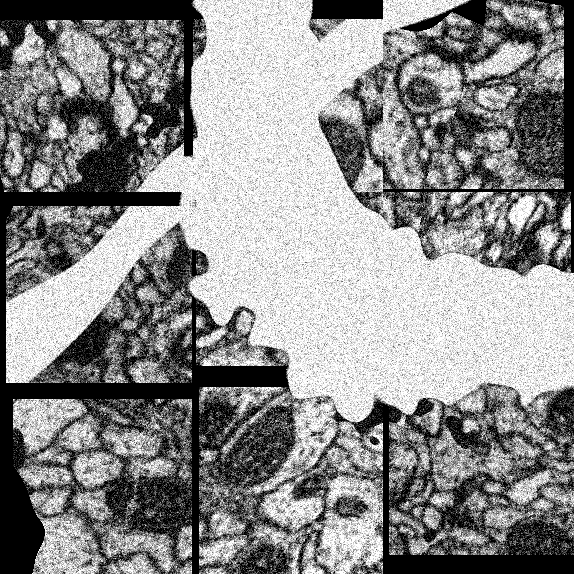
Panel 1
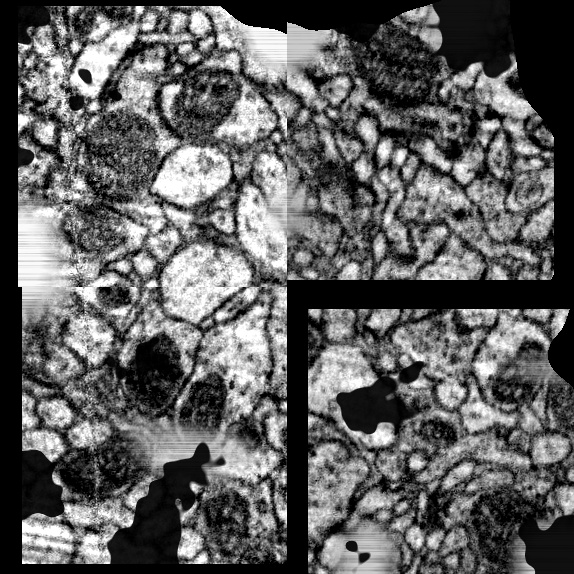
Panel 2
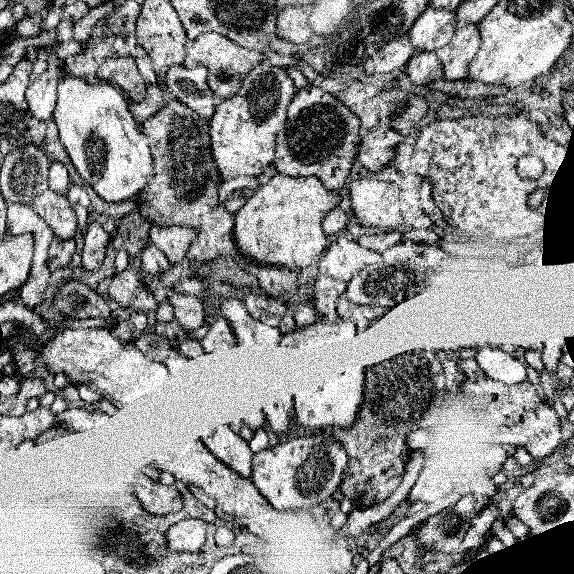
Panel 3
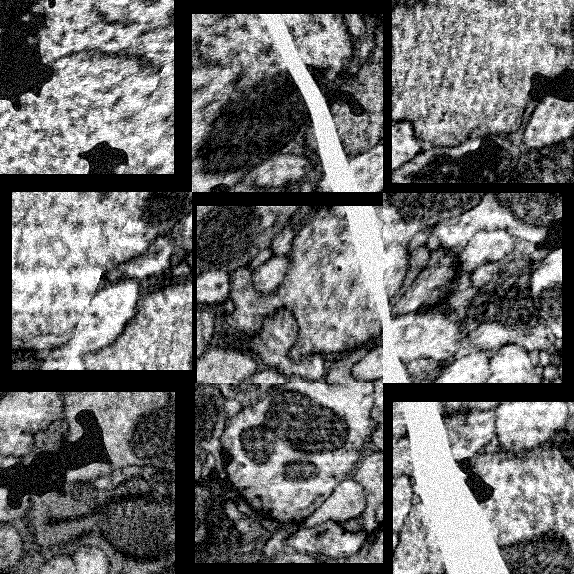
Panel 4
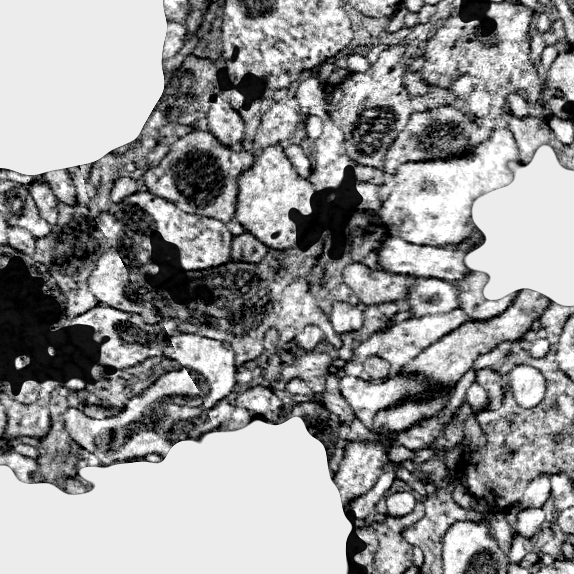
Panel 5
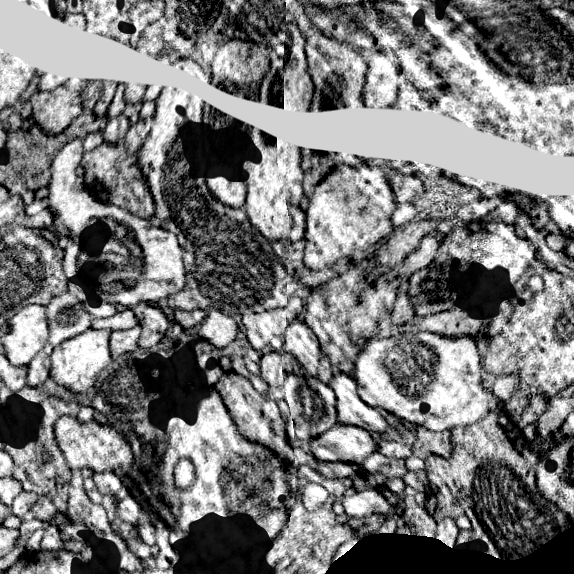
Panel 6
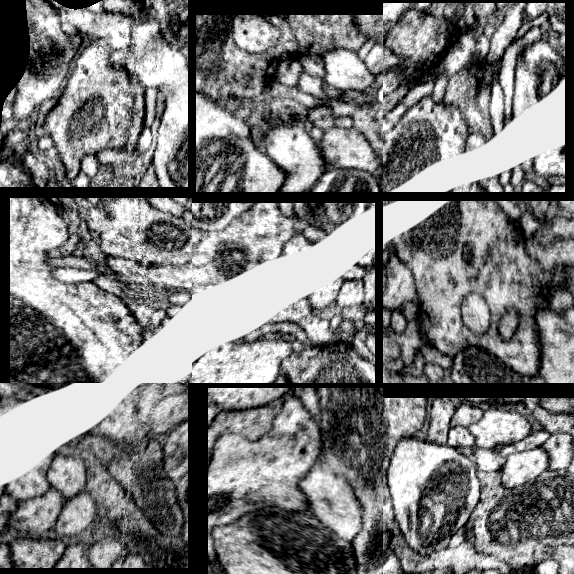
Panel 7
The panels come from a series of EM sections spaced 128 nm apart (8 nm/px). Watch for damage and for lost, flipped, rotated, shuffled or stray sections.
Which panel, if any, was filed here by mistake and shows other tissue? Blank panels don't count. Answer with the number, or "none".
4

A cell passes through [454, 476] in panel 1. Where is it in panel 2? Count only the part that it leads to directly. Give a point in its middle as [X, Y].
[437, 432]

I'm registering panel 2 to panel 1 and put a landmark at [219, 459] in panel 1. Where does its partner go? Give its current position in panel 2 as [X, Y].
[168, 408]

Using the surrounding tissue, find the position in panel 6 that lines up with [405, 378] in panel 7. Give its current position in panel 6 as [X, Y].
[198, 316]

